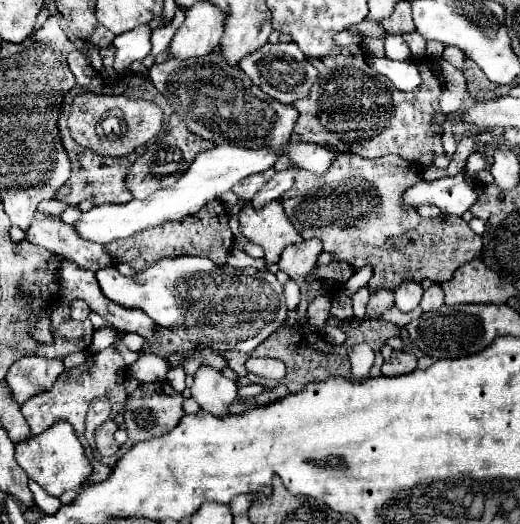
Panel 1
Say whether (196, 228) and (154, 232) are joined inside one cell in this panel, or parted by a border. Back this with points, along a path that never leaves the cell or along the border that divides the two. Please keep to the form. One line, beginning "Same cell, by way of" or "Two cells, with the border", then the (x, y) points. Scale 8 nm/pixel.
Same cell, by way of (182, 239)

